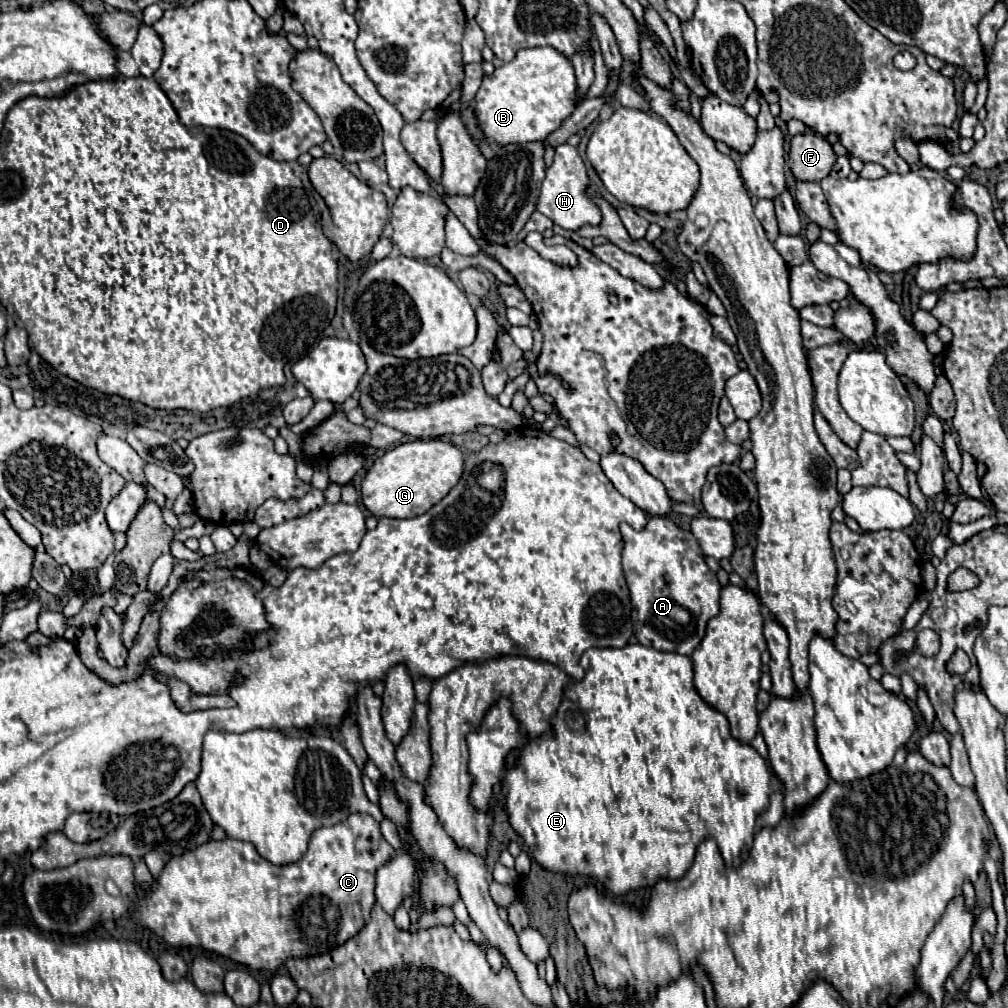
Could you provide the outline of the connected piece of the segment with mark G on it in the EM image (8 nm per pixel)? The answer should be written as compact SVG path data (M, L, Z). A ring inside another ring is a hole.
M476 431L450 435L450 441L454 445L442 439L408 441L408 443L396 445L394 449L378 457L362 481L362 503L366 505L366 509L374 517L406 519L406 517L418 517L426 513L432 505L436 505L442 497L446 497L448 491L458 483L464 471L464 455L458 447L468 451L480 451L484 445L490 443L488 437Z

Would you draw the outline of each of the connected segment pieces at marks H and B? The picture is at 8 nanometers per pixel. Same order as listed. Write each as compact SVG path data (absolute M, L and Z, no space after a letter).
M568 143L558 145L556 155L554 155L554 163L546 171L546 179L544 179L542 189L540 189L538 211L544 213L548 219L552 219L562 229L576 231L586 223L598 225L600 223L600 211L592 203L592 199L586 195L586 187L588 187L588 175L586 175L585 165L582 163L576 147L572 147Z
M532 47L522 49L518 55L504 63L502 67L494 69L492 75L484 75L482 85L476 93L474 103L474 115L478 119L478 125L486 137L488 143L496 145L510 145L510 143L530 143L530 141L542 141L552 131L556 131L566 117L570 117L572 109L576 107L576 77L572 63L558 53L552 47Z

